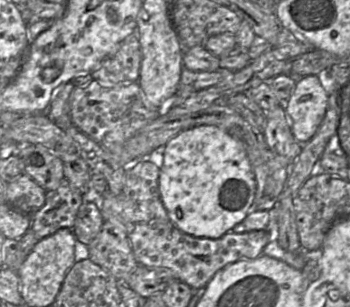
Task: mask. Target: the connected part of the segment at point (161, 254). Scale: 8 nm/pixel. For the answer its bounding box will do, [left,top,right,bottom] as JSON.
[99,157,272,291]

